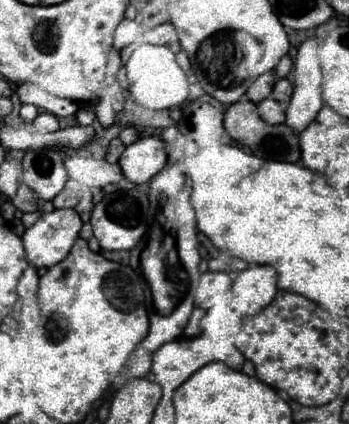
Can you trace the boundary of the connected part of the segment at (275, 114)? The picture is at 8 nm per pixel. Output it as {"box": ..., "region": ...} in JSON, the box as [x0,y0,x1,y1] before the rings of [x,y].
{"box":[258,99,286,123],"region":[[[264,99],[262,103],[258,103],[258,113],[266,123],[284,123],[286,119],[284,105],[276,103],[274,99]]]}

